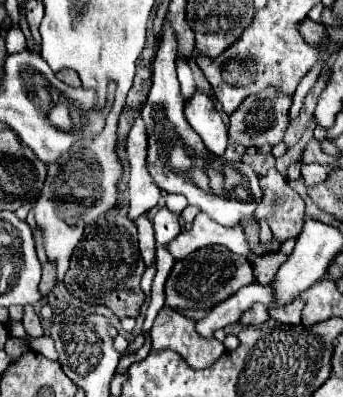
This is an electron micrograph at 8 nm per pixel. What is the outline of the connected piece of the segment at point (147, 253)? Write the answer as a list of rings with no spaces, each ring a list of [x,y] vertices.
[[[142,214],[136,220],[138,226],[138,244],[140,244],[140,254],[144,258],[144,264],[150,266],[156,254],[156,242],[154,242],[154,228],[152,222],[148,220],[148,214]]]

